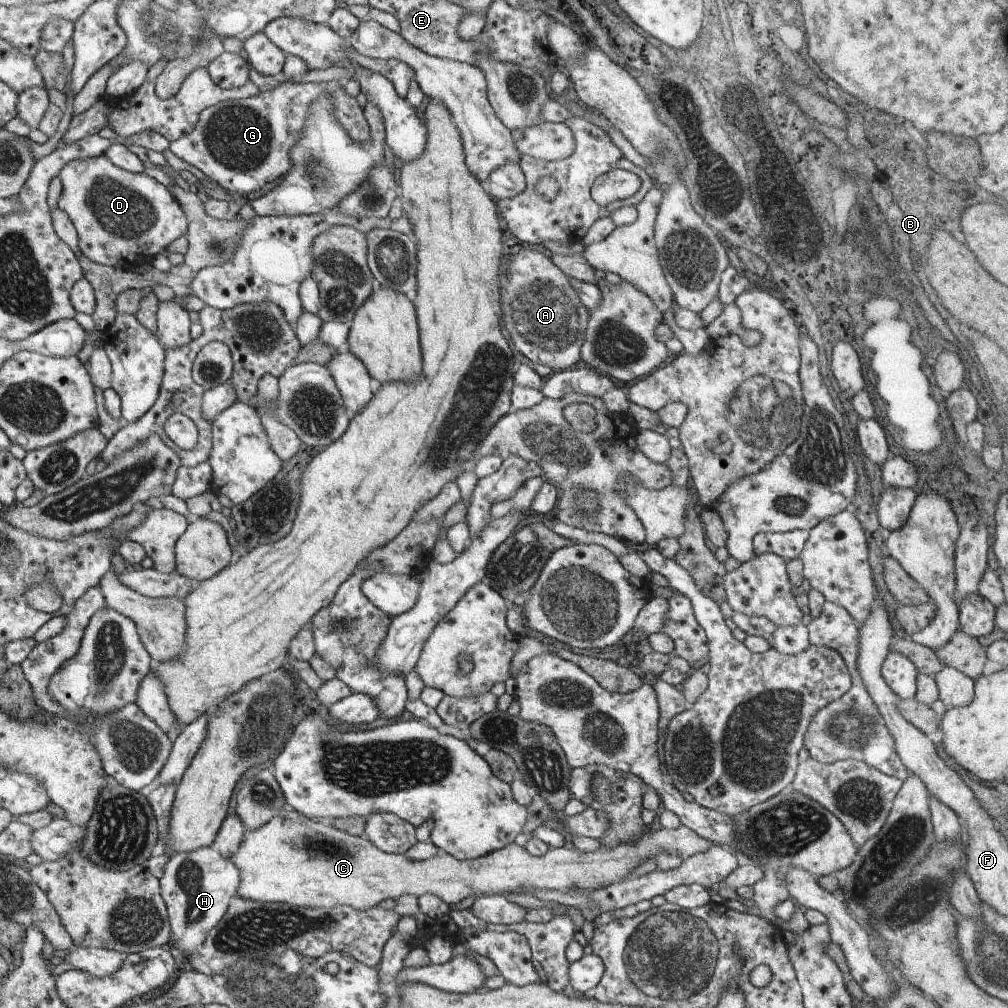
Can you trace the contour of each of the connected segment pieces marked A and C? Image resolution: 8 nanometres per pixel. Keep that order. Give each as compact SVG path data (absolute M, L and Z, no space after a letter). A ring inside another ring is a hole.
M524 249L503 261L501 313L515 348L534 364L546 364L553 372L580 364L579 352L585 343L585 330L589 312L580 302L575 288L551 260L536 250Z
M284 808L262 828L245 833L241 847L230 857L230 860L240 871L238 897L265 903L288 903L311 909L334 909L349 906L356 910L365 911L376 907L382 900L388 900L388 898L397 900L402 895L414 895L419 898L424 894L434 894L446 904L456 904L467 896L478 898L482 895L525 892L526 888L560 890L561 892L580 888L586 893L586 890L595 891L612 883L623 881L630 873L634 872L636 867L639 867L645 860L654 859L660 852L666 851L666 854L674 854L674 856L680 856L684 860L692 855L706 852L714 845L716 844L712 841L697 835L696 832L681 824L672 830L664 827L658 828L658 830L648 828L642 836L637 837L630 844L619 844L615 845L614 848L606 848L605 845L601 844L596 850L588 853L583 853L568 844L550 849L546 854L535 857L522 845L514 842L507 844L500 850L472 860L461 861L450 856L447 852L440 852L438 856L434 855L423 861L413 861L408 859L405 854L382 852L364 836L348 834L332 825L325 826L317 819L311 819L296 810L289 812L287 808Z

